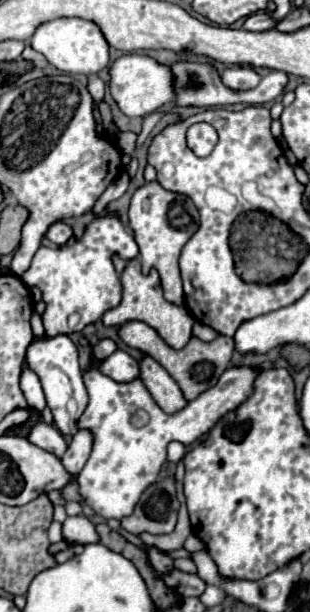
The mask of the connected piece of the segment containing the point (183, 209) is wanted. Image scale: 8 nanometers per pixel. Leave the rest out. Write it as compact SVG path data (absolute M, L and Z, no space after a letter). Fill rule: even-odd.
M149 182L141 186L133 198L129 208L129 226L135 232L135 240L141 246L141 266L147 274L151 268L159 270L161 284L165 290L165 298L173 304L183 304L183 286L179 276L179 254L187 240L199 228L199 212L195 204L181 194L165 190L159 182Z

